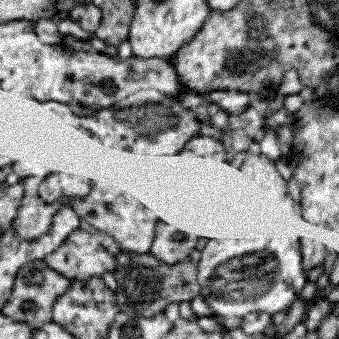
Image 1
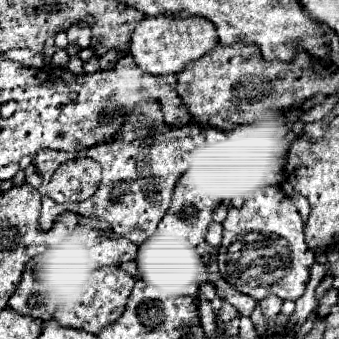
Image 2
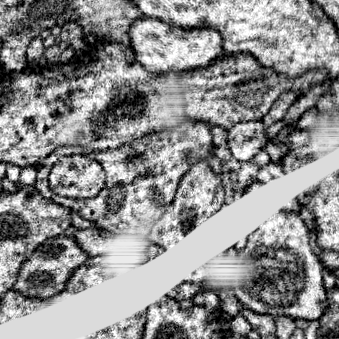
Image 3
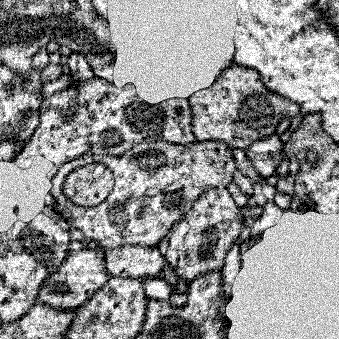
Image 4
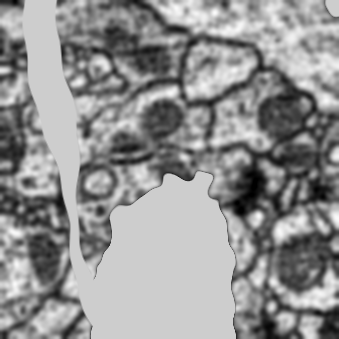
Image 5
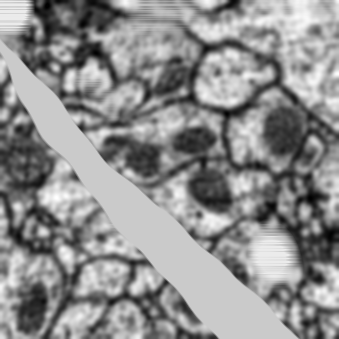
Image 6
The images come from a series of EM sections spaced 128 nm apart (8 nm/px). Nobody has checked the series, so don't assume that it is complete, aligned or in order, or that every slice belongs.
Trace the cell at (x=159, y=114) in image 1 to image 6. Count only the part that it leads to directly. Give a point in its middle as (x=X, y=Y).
(x=207, y=198)

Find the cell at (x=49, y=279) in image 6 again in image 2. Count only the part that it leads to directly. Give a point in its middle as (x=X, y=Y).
(x=8, y=235)

